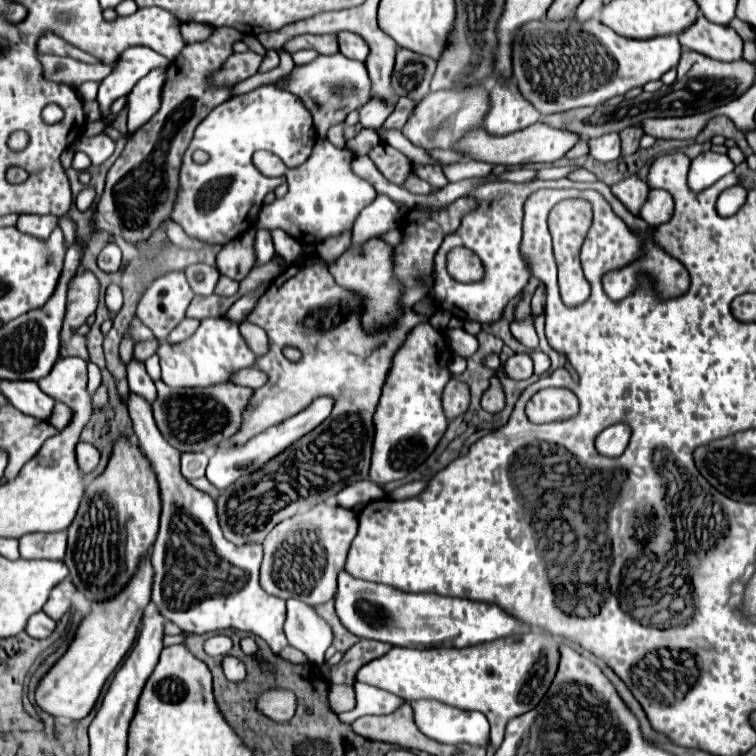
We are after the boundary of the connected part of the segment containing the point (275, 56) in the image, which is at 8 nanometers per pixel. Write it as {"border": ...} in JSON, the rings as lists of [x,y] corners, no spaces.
{"border":[[[270,50],[267,51],[258,71],[264,73],[277,67],[278,65],[279,65],[279,54],[274,50]]]}

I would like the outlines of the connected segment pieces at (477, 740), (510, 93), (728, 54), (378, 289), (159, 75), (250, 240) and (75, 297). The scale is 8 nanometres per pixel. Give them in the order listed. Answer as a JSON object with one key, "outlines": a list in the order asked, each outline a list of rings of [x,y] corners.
{"outlines":[[[[412,700],[418,730],[444,744],[486,744],[490,726],[484,714],[452,708],[436,700]]],[[[514,78],[496,80],[490,90],[490,110],[484,116],[484,128],[490,134],[504,136],[538,120],[540,112],[520,94]]],[[[698,16],[696,22],[678,36],[680,44],[708,58],[732,62],[742,58],[742,38],[730,26],[720,26]]],[[[370,238],[362,246],[350,246],[334,262],[326,262],[324,258],[320,258],[320,260],[326,264],[326,268],[330,270],[330,274],[334,276],[334,280],[340,286],[354,290],[366,298],[366,312],[362,318],[366,330],[374,330],[376,326],[392,324],[396,320],[396,316],[400,314],[398,296],[400,296],[402,288],[394,280],[394,272],[392,272],[392,246],[388,246],[380,238]]],[[[164,68],[152,70],[140,80],[128,94],[128,130],[136,130],[146,124],[160,108],[160,92],[164,84]]],[[[250,228],[248,232],[240,234],[236,240],[222,246],[218,260],[216,260],[220,274],[224,274],[236,282],[242,282],[248,276],[248,272],[256,264],[254,236],[256,236],[256,228]]],[[[80,270],[68,286],[68,304],[66,316],[62,324],[62,342],[68,342],[74,328],[86,322],[96,312],[96,304],[100,298],[100,284],[98,278],[90,270]]]]}

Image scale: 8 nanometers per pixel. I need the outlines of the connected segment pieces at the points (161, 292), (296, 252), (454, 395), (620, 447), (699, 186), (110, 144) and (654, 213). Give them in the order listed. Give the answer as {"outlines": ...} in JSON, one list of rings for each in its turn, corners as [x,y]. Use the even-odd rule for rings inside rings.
{"outlines":[[[[168,272],[144,292],[138,302],[136,316],[146,324],[158,340],[164,340],[174,326],[178,326],[192,302],[194,292],[184,272]]],[[[272,230],[272,238],[276,252],[286,260],[286,264],[294,264],[302,258],[302,244],[298,244],[298,240],[288,236],[284,230]]],[[[450,380],[442,392],[442,408],[448,420],[454,420],[456,416],[464,414],[468,410],[468,404],[470,404],[468,386],[458,380]]],[[[614,424],[614,426],[610,426],[598,434],[596,450],[602,456],[618,458],[626,450],[628,440],[630,440],[630,428],[626,424]]],[[[712,150],[702,152],[692,160],[692,168],[688,174],[688,186],[694,192],[700,192],[712,186],[722,176],[730,174],[732,170],[734,170],[734,162],[726,154],[716,154]]],[[[96,134],[96,136],[78,136],[72,144],[72,150],[82,150],[90,156],[94,166],[100,166],[104,160],[108,160],[114,152],[114,140],[104,136],[104,134]]],[[[650,190],[648,200],[640,208],[640,218],[648,222],[650,226],[660,226],[662,222],[668,222],[674,212],[674,200],[664,190]]]]}

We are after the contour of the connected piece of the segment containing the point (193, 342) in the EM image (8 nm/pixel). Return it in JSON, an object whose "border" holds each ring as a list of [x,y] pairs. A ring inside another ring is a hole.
{"border":[[[224,318],[202,320],[196,334],[184,342],[160,344],[158,356],[162,366],[162,380],[168,386],[180,386],[180,388],[196,388],[228,382],[232,372],[248,368],[256,360],[256,354],[246,346],[244,338],[240,336],[238,324],[232,324]]]}

